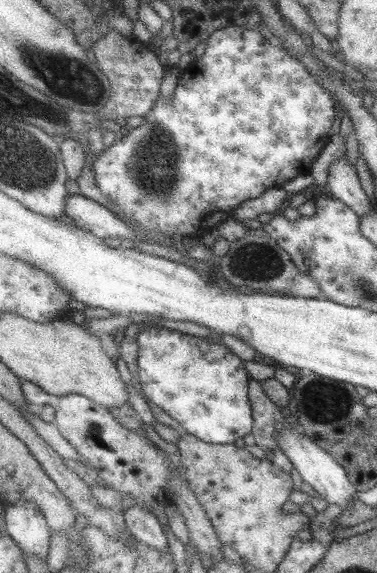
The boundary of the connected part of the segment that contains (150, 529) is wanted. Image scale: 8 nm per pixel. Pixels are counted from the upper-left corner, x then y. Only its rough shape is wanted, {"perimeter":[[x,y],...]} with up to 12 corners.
{"perimeter":[[137,505],[122,511],[124,527],[136,540],[168,552],[161,518]]}

